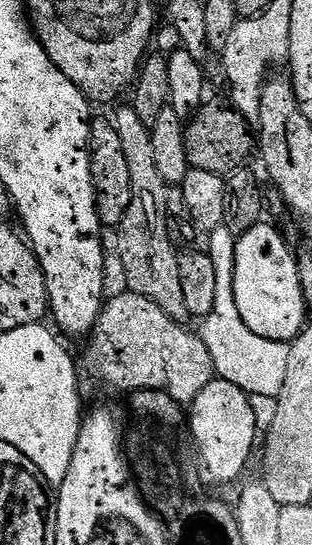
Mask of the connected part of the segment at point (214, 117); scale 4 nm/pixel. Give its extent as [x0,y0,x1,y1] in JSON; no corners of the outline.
[184,103,258,175]

